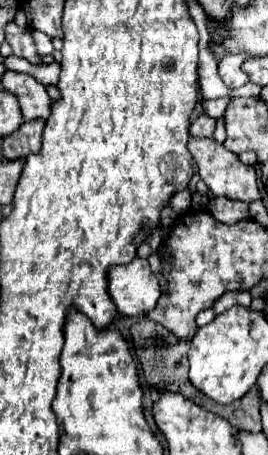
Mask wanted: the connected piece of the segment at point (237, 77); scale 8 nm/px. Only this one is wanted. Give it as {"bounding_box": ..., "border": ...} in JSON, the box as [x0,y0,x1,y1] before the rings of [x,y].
{"bounding_box":[218,54,250,88],"border":[[[228,54],[220,60],[218,64],[218,74],[222,78],[222,82],[228,86],[228,88],[240,88],[248,82],[248,76],[240,70],[242,64],[250,58],[250,54]]]}

